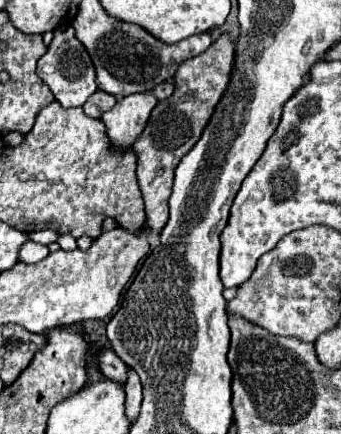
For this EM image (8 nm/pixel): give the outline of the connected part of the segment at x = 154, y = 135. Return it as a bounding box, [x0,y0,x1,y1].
[132,33,234,233]

